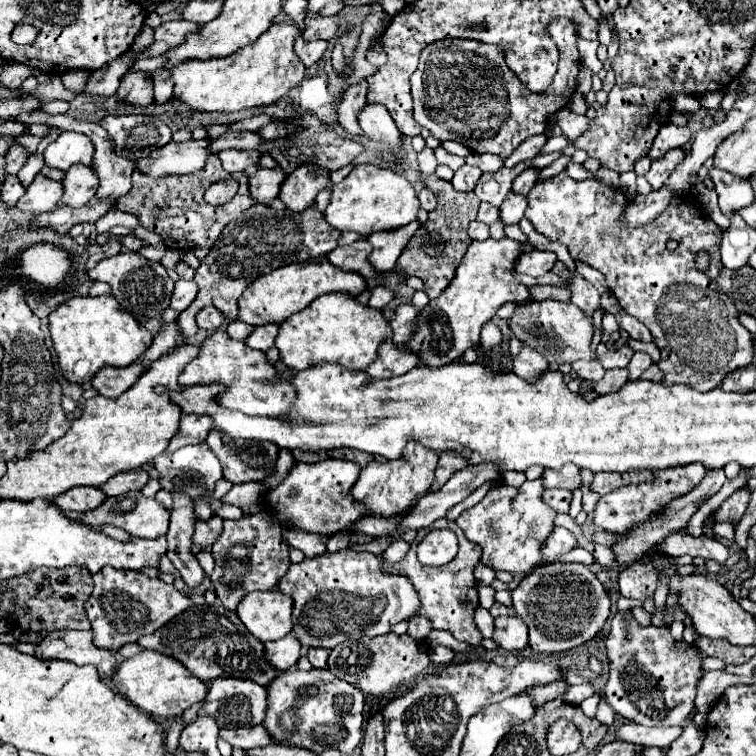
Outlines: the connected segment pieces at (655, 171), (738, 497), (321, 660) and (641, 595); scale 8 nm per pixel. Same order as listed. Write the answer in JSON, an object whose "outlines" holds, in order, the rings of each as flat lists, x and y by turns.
{"outlines":[[[670,149,666,157,660,157,658,161,652,163,650,171,646,173,646,181,652,185,652,189,660,189,664,181,668,179,670,171,684,159,684,149]],[[736,491,734,495,730,495,712,515,714,515,714,523,720,521,730,521,734,527,738,525,738,521,742,519,742,515,746,513,750,501,750,491]],[[308,649,308,659,312,667,316,669,326,669,326,659,328,659,328,649]],[[634,563,618,575,618,589,620,589,622,597,644,601,644,599,652,597,656,591,654,571,650,571,650,565]]]}

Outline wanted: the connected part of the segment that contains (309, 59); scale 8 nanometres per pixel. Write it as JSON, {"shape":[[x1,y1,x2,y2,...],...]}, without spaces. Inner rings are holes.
{"shape":[[296,37,294,41,294,53,306,67,314,65,324,55,326,47,328,47,328,41,304,41,302,37]]}

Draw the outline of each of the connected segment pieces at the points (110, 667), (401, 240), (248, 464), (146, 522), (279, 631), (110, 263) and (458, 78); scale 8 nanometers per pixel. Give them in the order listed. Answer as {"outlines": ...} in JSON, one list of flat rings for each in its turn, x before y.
{"outlines":[[[54,631,38,645,40,659,64,659,74,665,94,665,100,679,110,679,116,671,116,657,92,643,92,631]],[[416,219,414,223,404,225,404,227,400,227,400,229,382,231,382,233,372,233,372,235,368,237,370,245,374,247,372,253,370,253,370,263,372,263,378,271,386,271,386,273,388,273,388,271,396,265,402,249,408,245,410,237,414,237,414,233,416,233,418,227,420,227,420,223,419,220]],[[212,429,206,443,220,459,224,477,232,483,262,481,268,473,272,473,278,457,278,447,270,441,262,441,260,451,256,449,254,453,254,441,232,439,230,443,224,443,224,433,220,433,220,429]],[[130,491,126,495,118,495,118,497,106,497,106,501,88,511,82,513,78,517,78,521,86,523,88,527,102,527,102,525,114,525,114,527,122,527,128,535,132,537,146,537,146,539,156,539,160,535,166,535,168,531,168,511,156,503,156,499,144,497,140,491]],[[254,591,236,609,246,629,260,639,276,641,292,631,292,597,282,591]],[[126,251,116,257,102,259,96,267,88,269,88,275,94,281,108,283,118,303,128,313,132,313,138,321,148,319,148,317,160,317,164,309,170,305,170,293,174,291,174,283,166,275,166,269,158,261,150,261,134,251]],[[566,17,550,21,548,35,560,49,560,71,556,71,550,89,542,93,528,91,504,65,502,53,490,49,490,45,470,39,430,43,422,51,420,65,410,77,414,119,436,139,452,139,474,153,494,153,500,157,510,155,530,135,546,133,550,115,566,107,570,95,576,91,576,75,580,71,572,21]]]}

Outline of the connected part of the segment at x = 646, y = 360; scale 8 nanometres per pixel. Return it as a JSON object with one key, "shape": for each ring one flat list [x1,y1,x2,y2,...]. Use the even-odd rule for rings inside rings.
{"shape":[[636,351,636,353,634,353,634,357,632,357,632,359,630,359,630,363,628,363,628,371,630,371,628,381,638,379,638,377,642,375,642,371,644,371,644,369,648,369,650,365,652,365,652,357,650,357,648,353]]}

